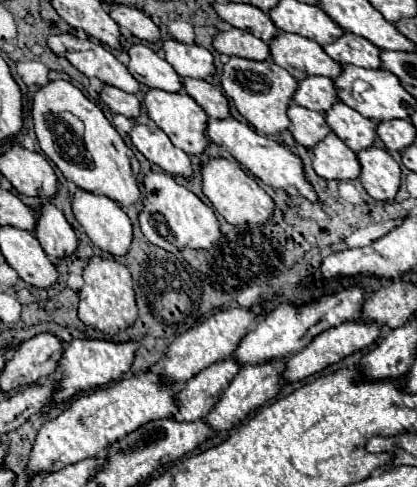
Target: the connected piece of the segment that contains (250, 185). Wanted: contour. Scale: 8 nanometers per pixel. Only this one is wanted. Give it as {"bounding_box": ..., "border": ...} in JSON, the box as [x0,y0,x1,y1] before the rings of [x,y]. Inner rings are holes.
{"bounding_box":[201,157,273,225],"border":[[[207,157],[201,161],[201,183],[205,197],[213,203],[213,207],[223,215],[223,219],[231,225],[241,223],[265,223],[273,213],[273,199],[257,185],[257,181],[245,173],[239,163],[227,161],[223,157]]]}

